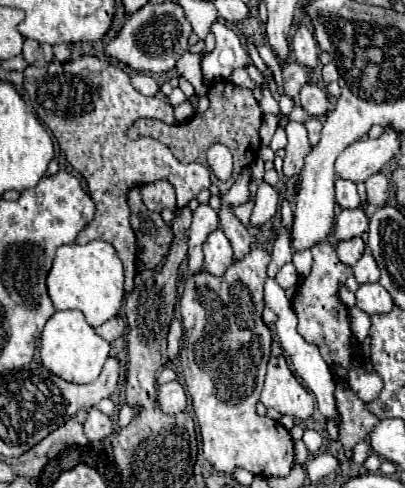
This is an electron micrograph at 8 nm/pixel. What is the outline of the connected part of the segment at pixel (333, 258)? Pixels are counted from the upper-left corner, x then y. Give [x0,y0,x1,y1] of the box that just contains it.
[292,242,382,402]

